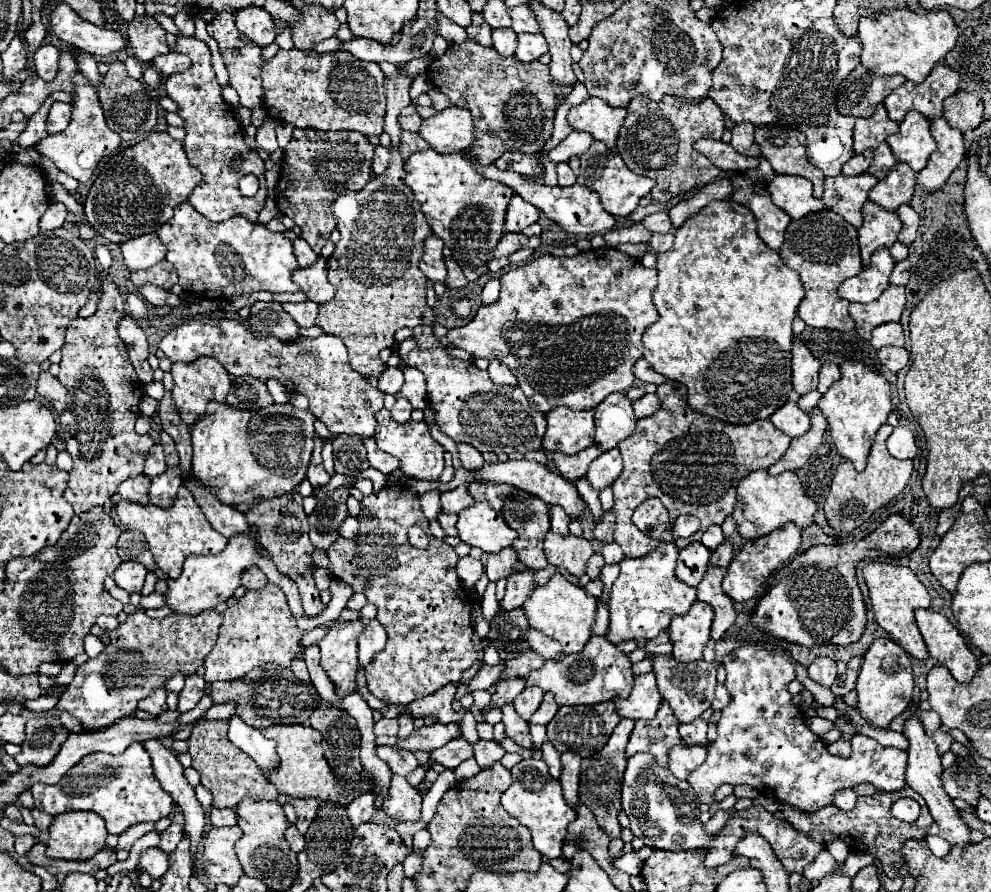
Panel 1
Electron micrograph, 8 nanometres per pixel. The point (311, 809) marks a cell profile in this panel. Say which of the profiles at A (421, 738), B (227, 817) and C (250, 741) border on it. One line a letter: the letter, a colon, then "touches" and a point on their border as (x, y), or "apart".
A: apart
B: apart
C: apart

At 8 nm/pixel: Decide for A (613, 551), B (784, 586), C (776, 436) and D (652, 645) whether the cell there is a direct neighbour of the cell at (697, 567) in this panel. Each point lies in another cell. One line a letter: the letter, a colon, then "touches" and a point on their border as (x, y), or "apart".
A: apart
B: apart
C: touches (690, 543)
D: apart

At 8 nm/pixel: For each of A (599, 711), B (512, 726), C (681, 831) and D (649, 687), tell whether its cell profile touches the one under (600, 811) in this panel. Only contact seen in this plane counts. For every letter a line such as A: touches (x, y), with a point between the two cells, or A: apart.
A: touches (606, 741)
B: apart
C: touches (622, 782)
D: touches (628, 718)

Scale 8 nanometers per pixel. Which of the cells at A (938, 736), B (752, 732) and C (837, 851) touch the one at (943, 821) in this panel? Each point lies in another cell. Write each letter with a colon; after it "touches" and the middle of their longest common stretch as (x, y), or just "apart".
A: touches (934, 743)
B: touches (905, 767)
C: apart

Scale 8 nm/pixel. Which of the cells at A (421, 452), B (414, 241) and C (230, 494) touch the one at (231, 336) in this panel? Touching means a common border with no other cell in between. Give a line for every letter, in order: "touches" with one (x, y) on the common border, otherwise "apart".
A: touches (375, 421)
B: touches (347, 354)
C: touches (312, 413)

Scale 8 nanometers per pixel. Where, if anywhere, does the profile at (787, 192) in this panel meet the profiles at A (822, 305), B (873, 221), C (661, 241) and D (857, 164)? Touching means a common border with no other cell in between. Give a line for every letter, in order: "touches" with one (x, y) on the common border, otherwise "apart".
A: touches (808, 213)
B: apart
C: apart
D: apart

